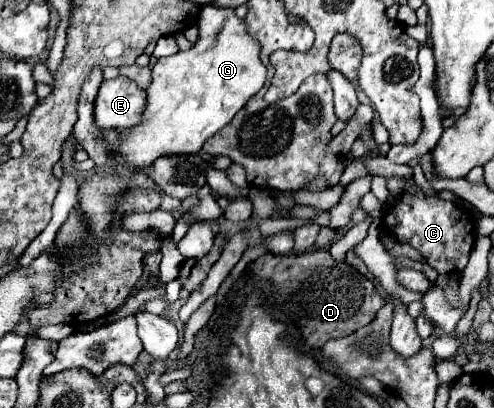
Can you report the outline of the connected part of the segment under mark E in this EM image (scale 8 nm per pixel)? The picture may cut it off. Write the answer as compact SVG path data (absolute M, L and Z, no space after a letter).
M125 76L103 80L95 96L95 124L105 128L129 128L141 122L145 106L143 90Z

